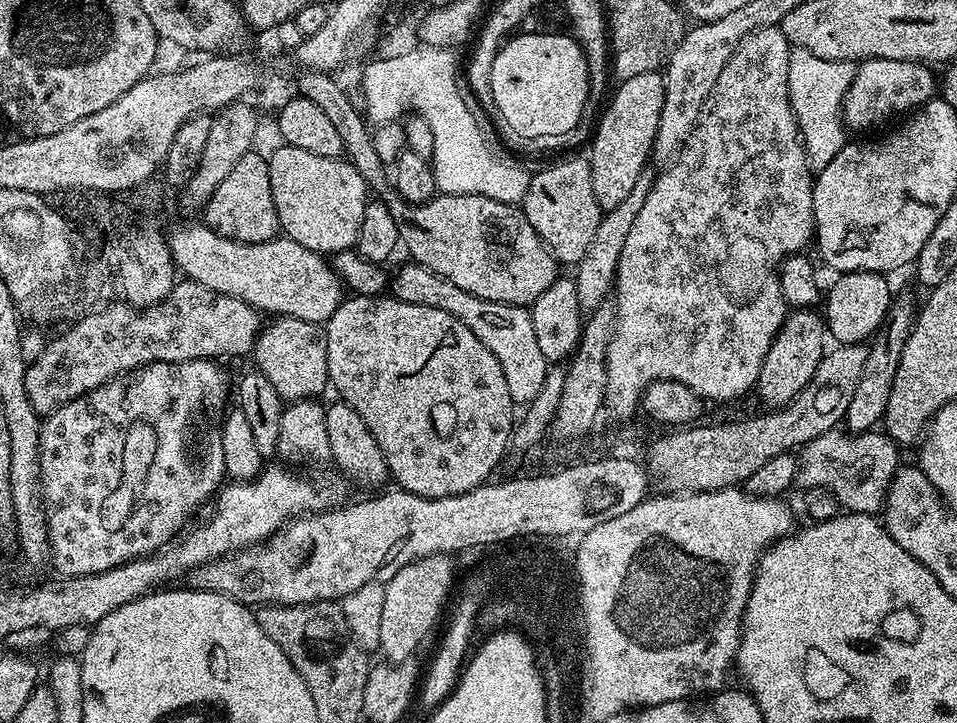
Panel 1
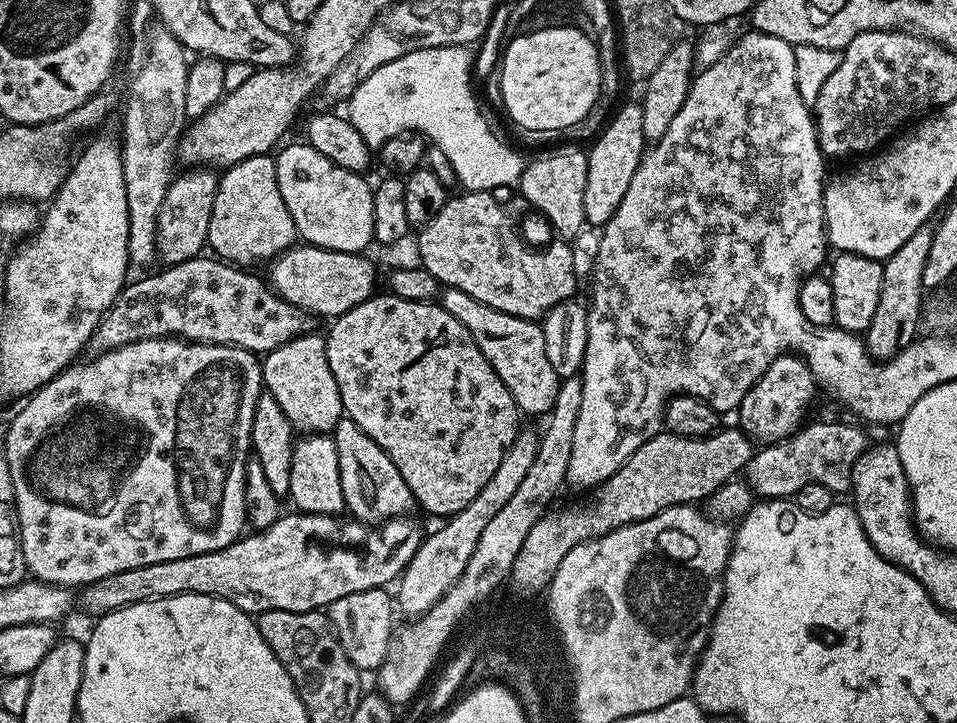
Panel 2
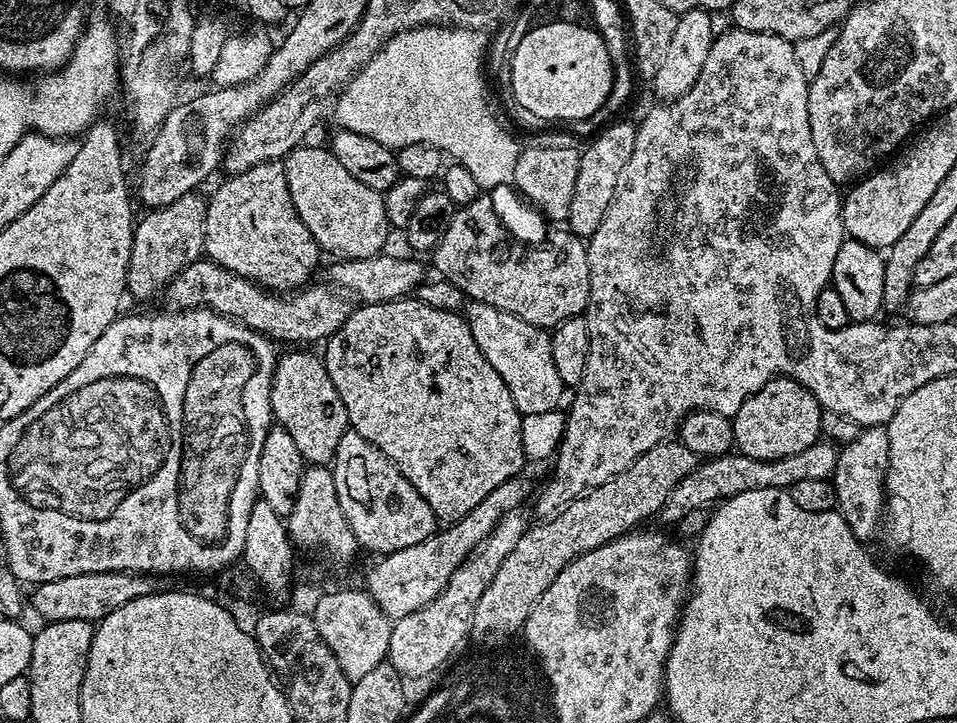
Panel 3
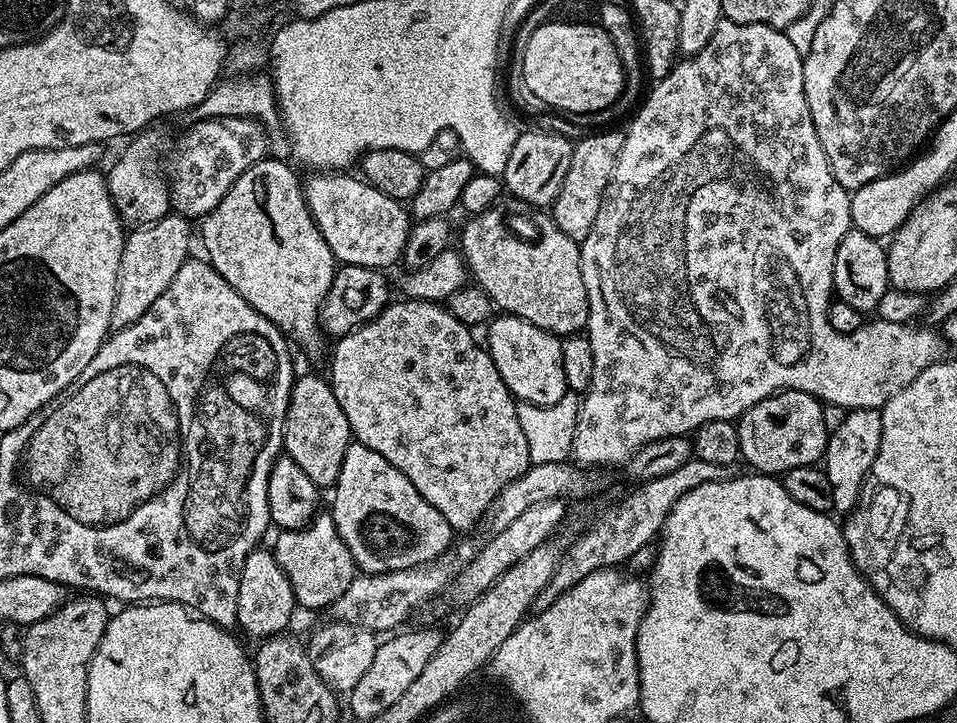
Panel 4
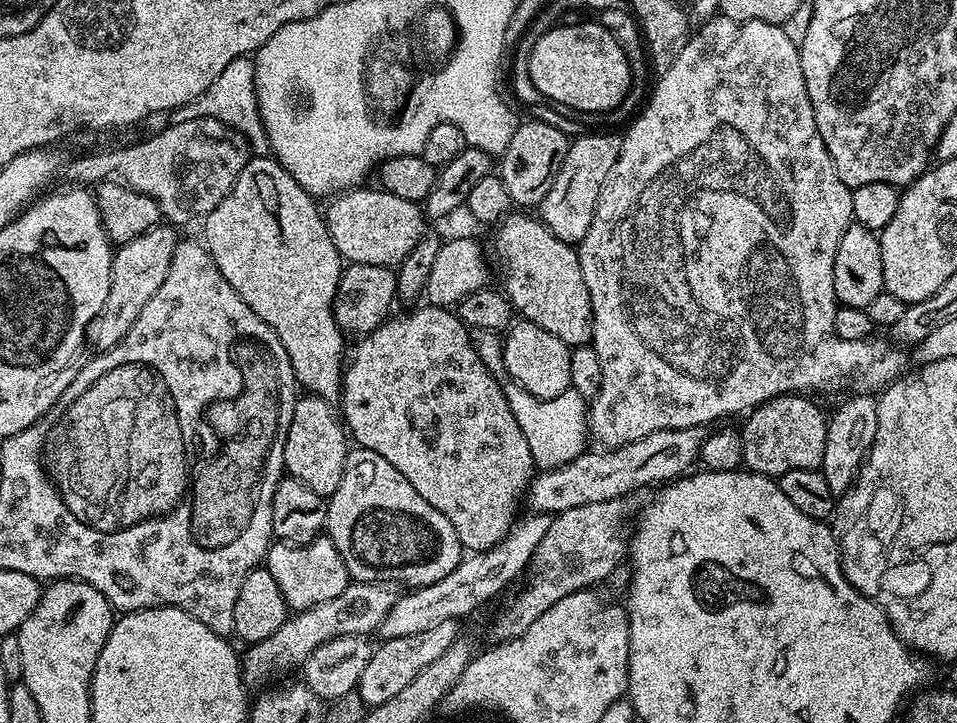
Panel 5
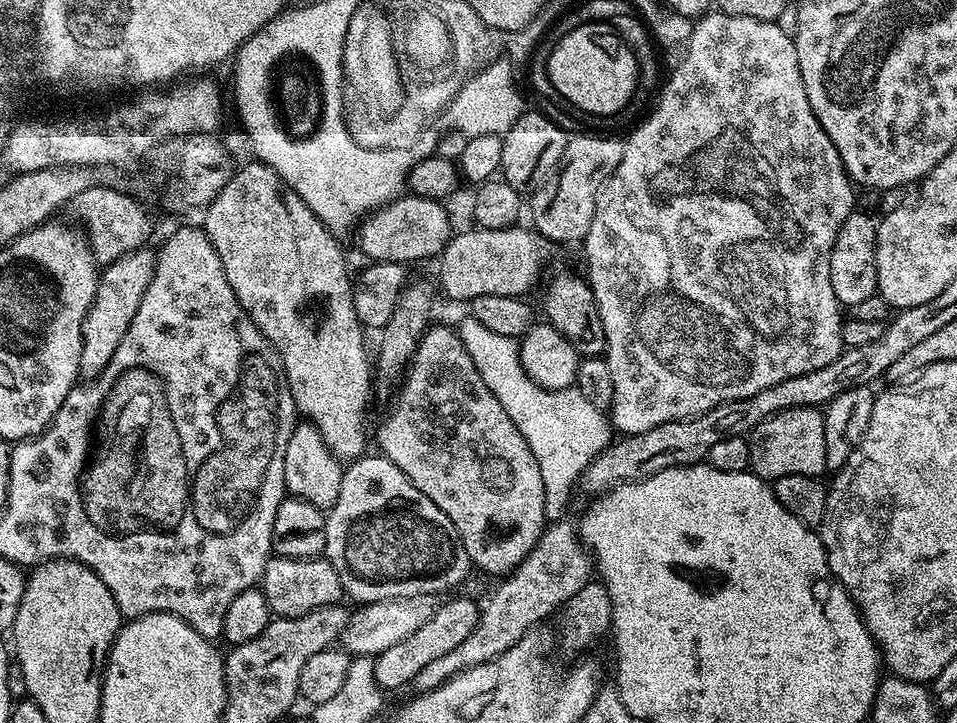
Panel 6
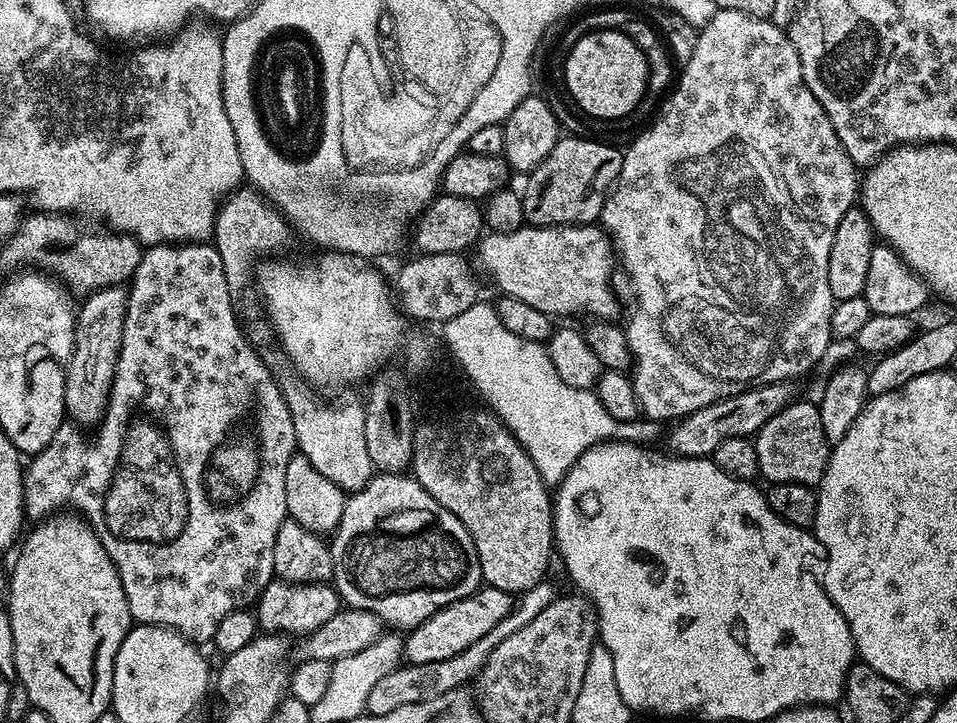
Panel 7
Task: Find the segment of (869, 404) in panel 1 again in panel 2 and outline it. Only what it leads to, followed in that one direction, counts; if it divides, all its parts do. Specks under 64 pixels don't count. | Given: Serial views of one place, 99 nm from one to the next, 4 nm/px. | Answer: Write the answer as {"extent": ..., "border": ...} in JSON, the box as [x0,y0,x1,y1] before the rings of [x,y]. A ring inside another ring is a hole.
{"extent":[862,227,932,362],"border":[[[931,227],[919,228],[910,238],[910,242],[894,250],[894,254],[890,254],[890,258],[883,261],[882,294],[878,298],[878,306],[874,309],[874,318],[870,318],[868,331],[862,336],[868,353],[877,362],[898,355],[903,348],[910,346],[912,341],[917,339],[921,331],[919,328],[920,324],[922,328],[922,313],[925,311],[924,295],[926,295],[922,270],[926,270],[926,258],[930,258],[932,234]],[[920,311],[922,311],[921,316]]]}

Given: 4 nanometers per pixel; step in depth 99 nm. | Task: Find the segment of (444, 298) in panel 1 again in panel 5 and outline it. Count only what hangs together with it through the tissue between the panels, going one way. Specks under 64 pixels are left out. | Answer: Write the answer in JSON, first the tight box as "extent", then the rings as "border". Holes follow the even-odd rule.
{"extent":[502,318,572,400],"border":[[[520,318],[508,329],[502,343],[504,345],[504,369],[507,375],[512,375],[509,377],[521,388],[537,396],[539,400],[553,400],[558,398],[558,394],[571,389],[572,349],[558,338],[554,338],[550,330],[542,330],[542,326]]]}

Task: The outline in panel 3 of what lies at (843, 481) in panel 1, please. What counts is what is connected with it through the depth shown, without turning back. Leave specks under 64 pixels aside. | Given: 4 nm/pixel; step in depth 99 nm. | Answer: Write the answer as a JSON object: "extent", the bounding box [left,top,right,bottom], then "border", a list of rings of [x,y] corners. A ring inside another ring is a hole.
{"extent":[658,439,840,525],"border":[[[827,439],[817,440],[814,446],[806,446],[799,454],[790,454],[790,458],[778,458],[777,460],[759,460],[743,456],[735,450],[726,456],[717,456],[715,458],[705,459],[697,463],[696,469],[674,490],[670,490],[670,498],[662,506],[658,514],[658,520],[664,524],[679,525],[686,514],[698,512],[715,505],[717,502],[723,502],[731,498],[734,494],[746,494],[746,490],[766,490],[767,488],[782,488],[790,490],[794,482],[802,482],[805,478],[822,478],[831,480],[836,463],[840,457],[837,445],[827,444]]]}

